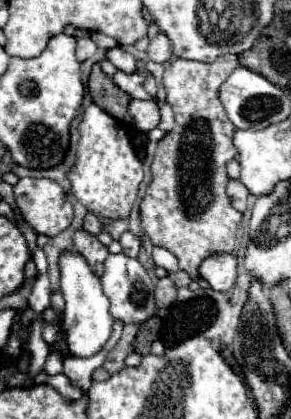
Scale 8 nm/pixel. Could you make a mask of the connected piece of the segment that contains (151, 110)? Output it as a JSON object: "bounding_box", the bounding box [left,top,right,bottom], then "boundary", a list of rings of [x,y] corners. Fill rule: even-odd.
{"bounding_box":[128,100,160,132],"boundary":[[[132,100],[128,112],[132,114],[136,128],[142,132],[154,130],[160,122],[160,110],[156,100]]]}

